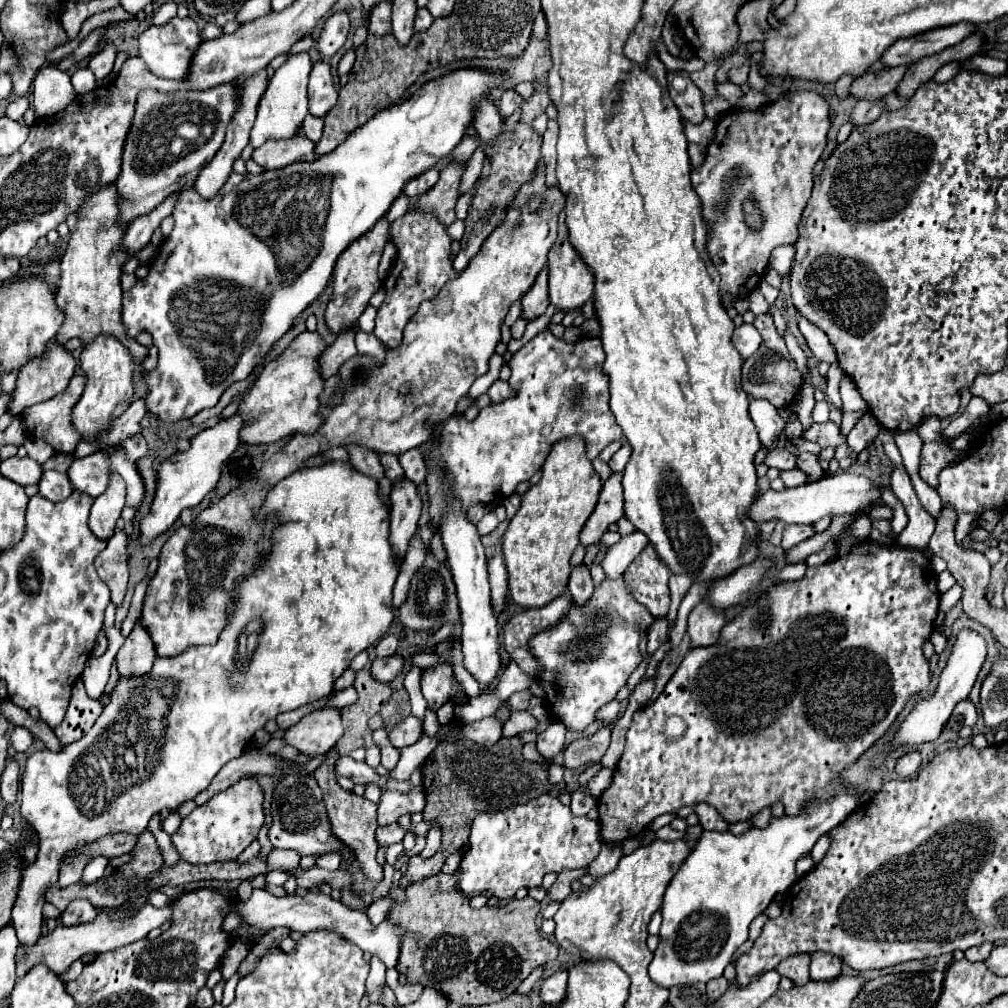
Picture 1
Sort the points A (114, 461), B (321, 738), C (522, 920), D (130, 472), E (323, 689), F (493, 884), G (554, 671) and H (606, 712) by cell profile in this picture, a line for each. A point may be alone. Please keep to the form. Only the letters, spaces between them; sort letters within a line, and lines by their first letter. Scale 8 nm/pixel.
A D
B
C
E
F
G
H

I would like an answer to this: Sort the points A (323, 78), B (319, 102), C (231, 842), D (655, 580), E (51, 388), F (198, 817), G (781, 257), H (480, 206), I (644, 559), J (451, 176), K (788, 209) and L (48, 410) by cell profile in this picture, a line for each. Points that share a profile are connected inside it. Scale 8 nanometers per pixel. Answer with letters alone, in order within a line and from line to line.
A B
C F
D I
E
G
H
J
K
L

